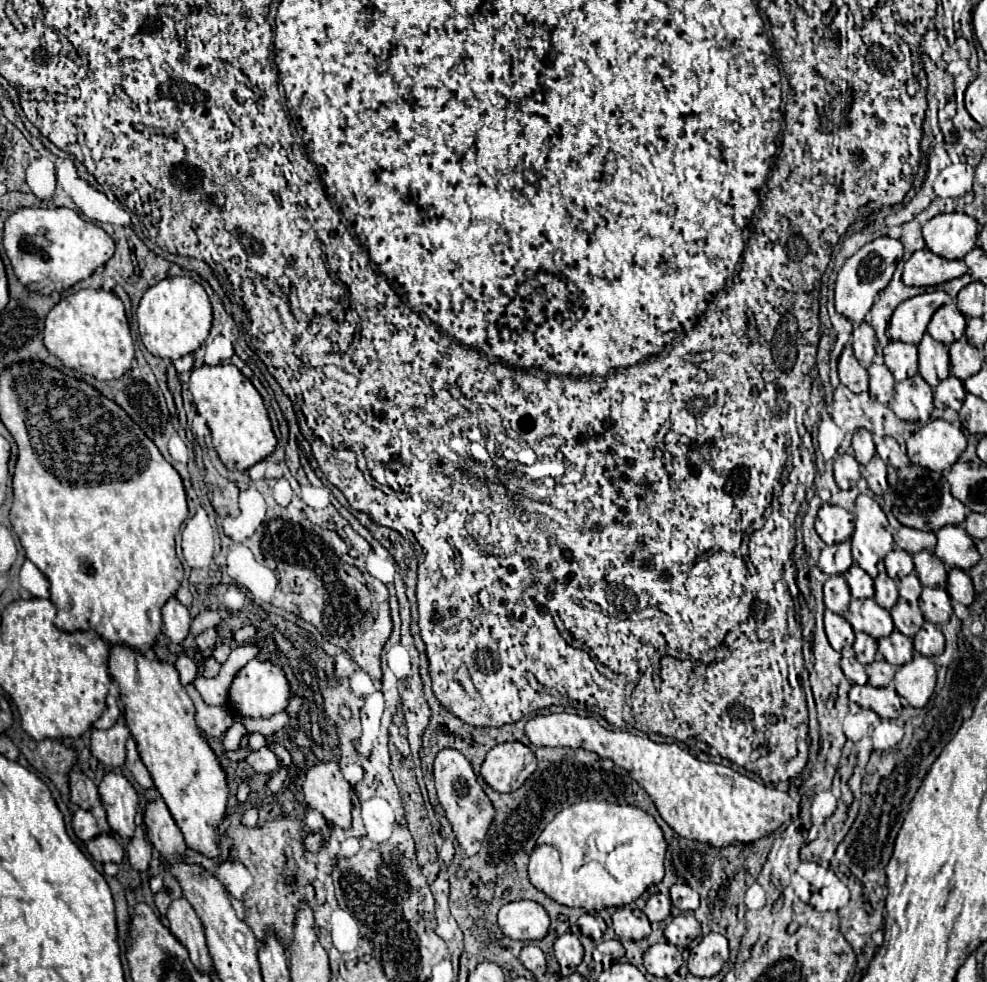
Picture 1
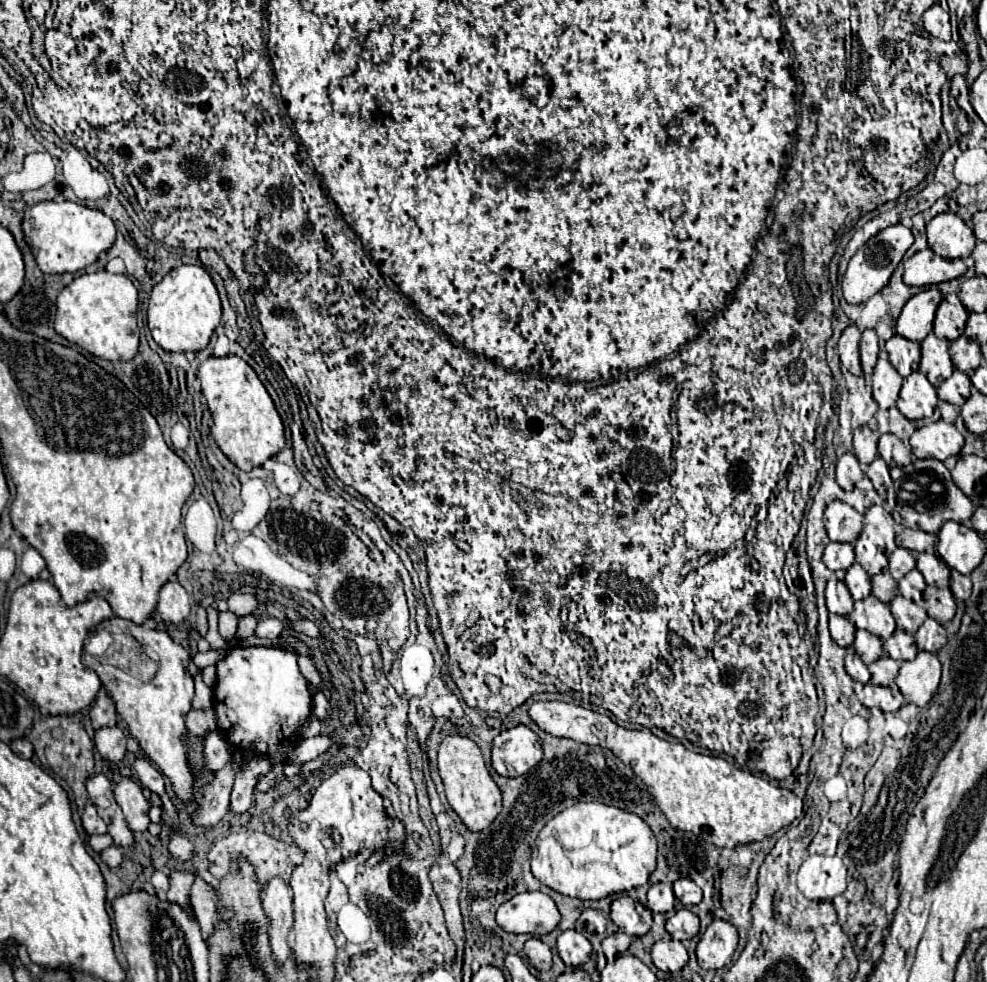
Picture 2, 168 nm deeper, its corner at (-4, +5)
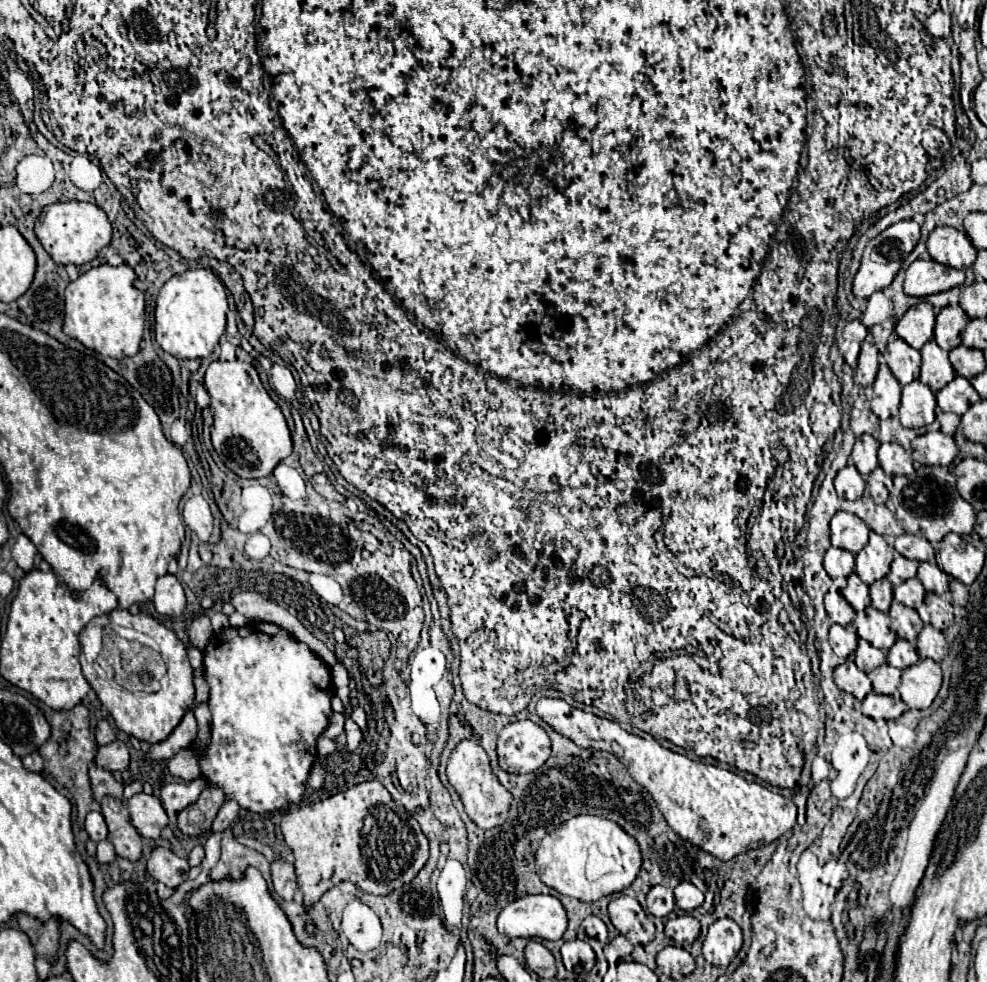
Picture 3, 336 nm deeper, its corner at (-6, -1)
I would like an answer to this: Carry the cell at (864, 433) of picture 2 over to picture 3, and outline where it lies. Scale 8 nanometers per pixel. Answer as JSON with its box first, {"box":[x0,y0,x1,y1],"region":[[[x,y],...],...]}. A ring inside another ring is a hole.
{"box":[852,434,878,478],"region":[[[862,434],[860,438],[856,438],[852,450],[852,462],[864,478],[868,478],[868,474],[878,466],[876,452],[878,452],[878,440],[874,440],[870,434]]]}

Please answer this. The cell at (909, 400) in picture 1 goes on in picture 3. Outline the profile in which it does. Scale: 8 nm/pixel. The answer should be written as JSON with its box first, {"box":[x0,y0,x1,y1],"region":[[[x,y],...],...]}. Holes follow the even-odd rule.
{"box":[899,380,938,428],"region":[[[914,380],[902,388],[899,421],[906,428],[928,426],[936,418],[934,416],[936,406],[938,404],[936,404],[934,392],[920,380]]]}

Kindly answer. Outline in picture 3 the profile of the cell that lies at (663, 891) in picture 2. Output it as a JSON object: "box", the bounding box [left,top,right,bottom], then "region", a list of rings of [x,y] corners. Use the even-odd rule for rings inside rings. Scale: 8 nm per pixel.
{"box":[646,886,674,916],"region":[[[654,886],[646,896],[646,906],[652,916],[668,916],[674,910],[674,894],[666,886]]]}

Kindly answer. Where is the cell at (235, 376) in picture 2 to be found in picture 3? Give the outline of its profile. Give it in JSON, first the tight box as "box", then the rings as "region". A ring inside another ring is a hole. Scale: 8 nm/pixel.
{"box":[204,360,292,478],"region":[[[216,360],[206,370],[204,386],[210,394],[210,408],[214,412],[212,444],[220,460],[240,478],[264,478],[272,474],[276,464],[290,456],[292,438],[284,414],[268,396],[256,368],[242,360]]]}

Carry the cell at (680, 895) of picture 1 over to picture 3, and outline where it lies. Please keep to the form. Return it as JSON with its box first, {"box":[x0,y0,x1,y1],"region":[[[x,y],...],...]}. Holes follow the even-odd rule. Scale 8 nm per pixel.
{"box":[674,882,704,912],"region":[[[692,882],[678,884],[674,888],[674,898],[676,898],[676,906],[686,912],[692,912],[694,908],[702,906],[702,902],[704,902],[704,894]]]}

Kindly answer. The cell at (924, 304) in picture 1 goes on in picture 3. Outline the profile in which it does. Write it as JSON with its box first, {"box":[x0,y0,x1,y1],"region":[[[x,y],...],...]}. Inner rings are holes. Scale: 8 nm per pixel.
{"box":[896,300,936,350],"region":[[[920,300],[900,318],[900,322],[896,324],[896,334],[912,348],[920,350],[934,336],[934,324],[936,324],[934,320],[936,314],[932,304]]]}

